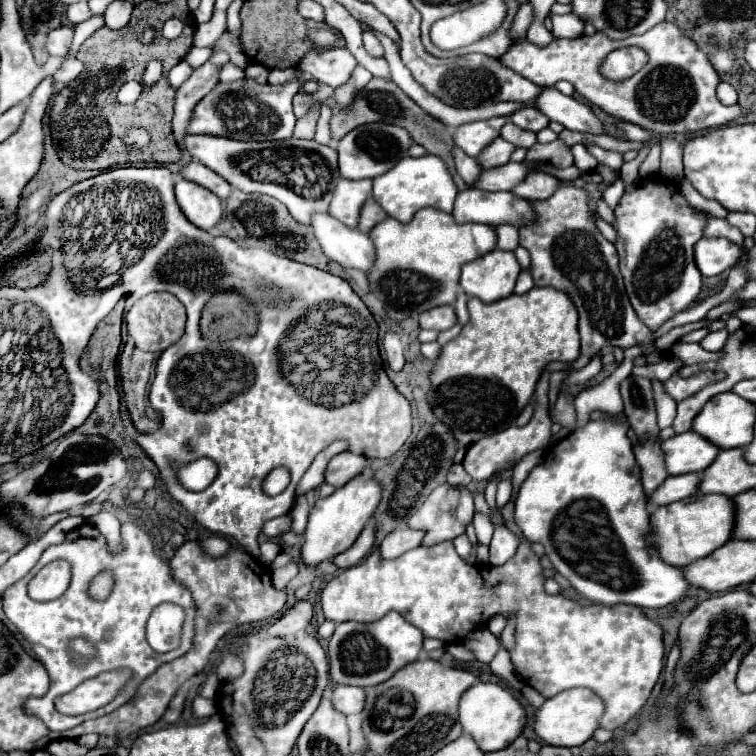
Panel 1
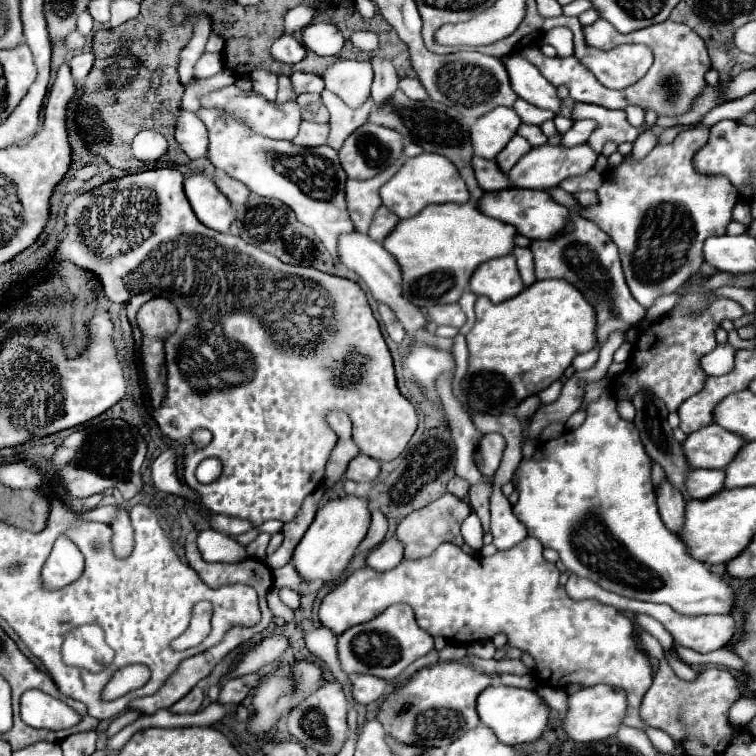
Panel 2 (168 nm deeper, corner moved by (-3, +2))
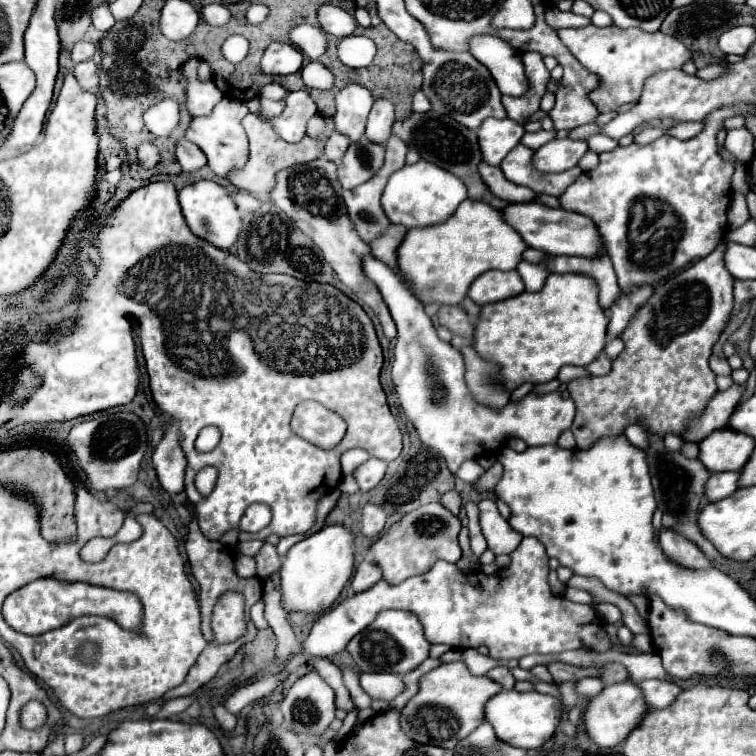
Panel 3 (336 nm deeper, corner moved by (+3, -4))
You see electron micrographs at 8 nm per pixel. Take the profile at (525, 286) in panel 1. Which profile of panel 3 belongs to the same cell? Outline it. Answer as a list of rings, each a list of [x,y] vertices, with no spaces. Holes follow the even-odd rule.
[[[521,261],[517,271],[521,273],[523,281],[525,281],[525,289],[527,291],[539,291],[545,283],[545,279],[549,277],[549,267],[543,263],[543,265],[531,265],[527,261]]]

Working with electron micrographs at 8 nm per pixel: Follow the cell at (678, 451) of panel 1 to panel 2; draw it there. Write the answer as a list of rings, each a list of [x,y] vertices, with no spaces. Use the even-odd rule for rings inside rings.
[[[707,425],[681,443],[687,465],[693,469],[723,469],[743,447],[735,433],[719,429],[719,425]]]

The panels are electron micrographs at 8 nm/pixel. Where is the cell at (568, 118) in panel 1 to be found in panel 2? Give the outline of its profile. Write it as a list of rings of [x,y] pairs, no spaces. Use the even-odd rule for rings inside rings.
[[[509,55],[503,57],[503,63],[509,71],[511,77],[511,87],[515,89],[515,93],[529,101],[531,105],[539,107],[539,109],[547,109],[553,113],[561,111],[561,99],[557,95],[557,87],[551,85],[535,65],[531,65],[529,61],[525,61],[519,55]]]

